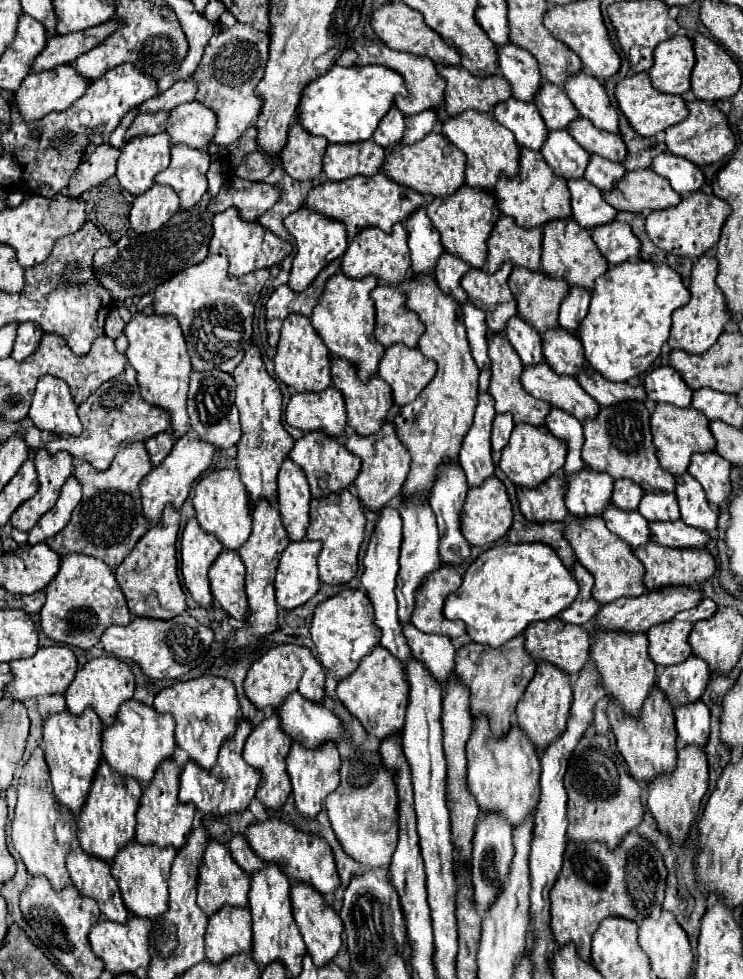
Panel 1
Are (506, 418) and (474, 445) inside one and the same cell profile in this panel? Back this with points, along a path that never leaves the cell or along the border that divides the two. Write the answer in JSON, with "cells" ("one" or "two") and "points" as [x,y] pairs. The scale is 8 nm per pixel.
{"cells":"two","points":[[497,414],[492,425],[491,438],[493,458],[497,462]]}

